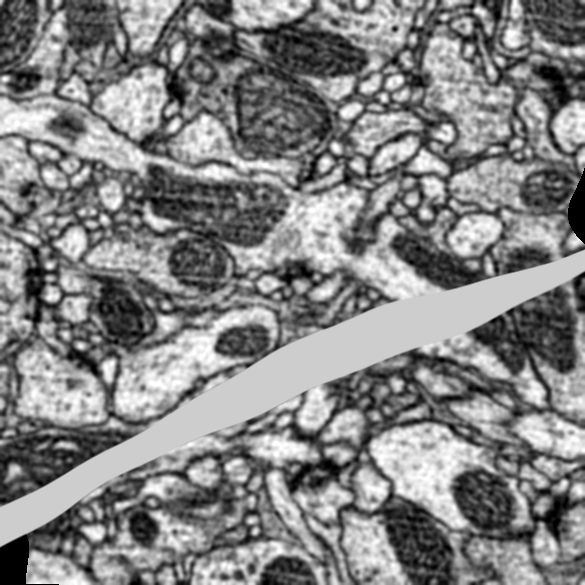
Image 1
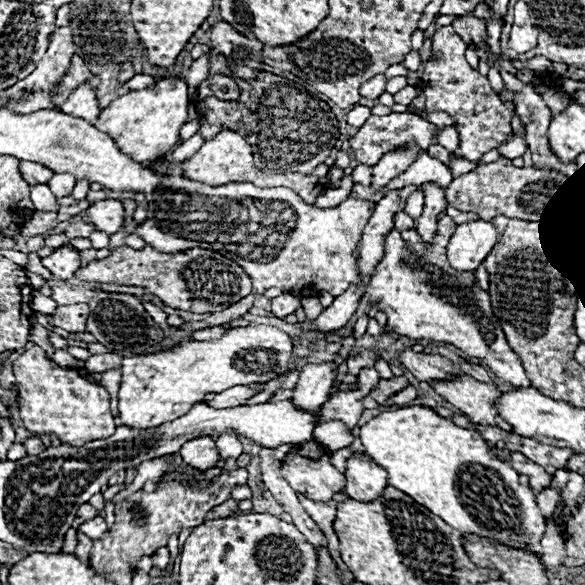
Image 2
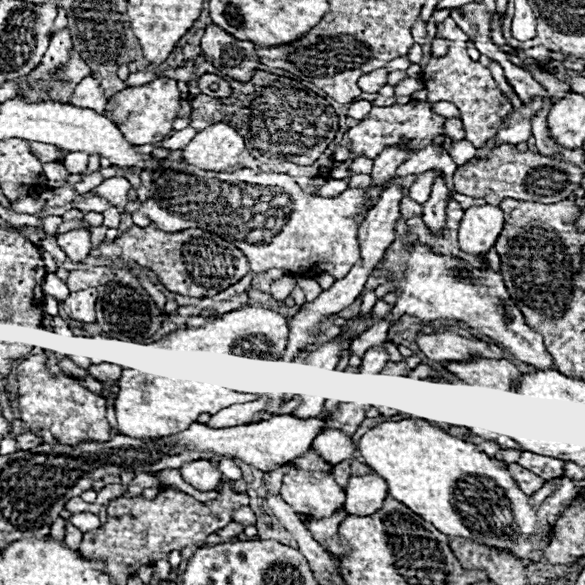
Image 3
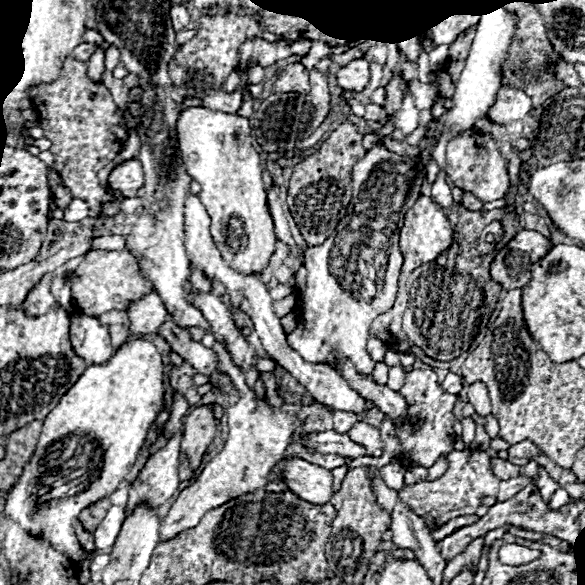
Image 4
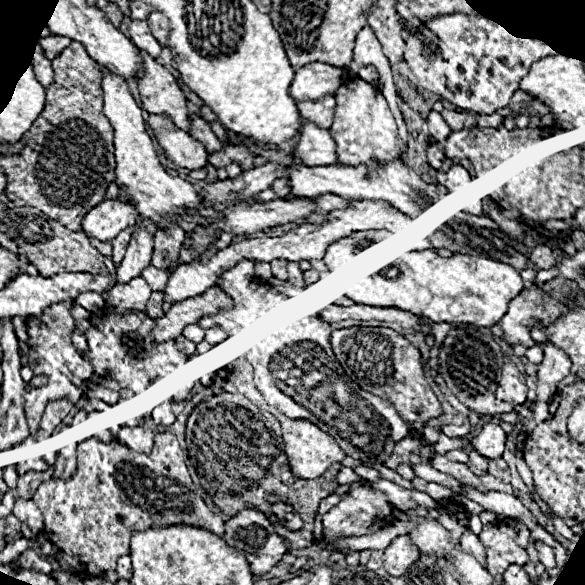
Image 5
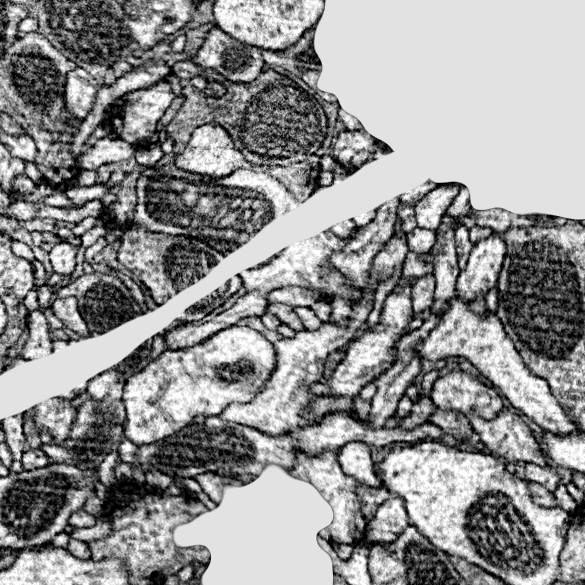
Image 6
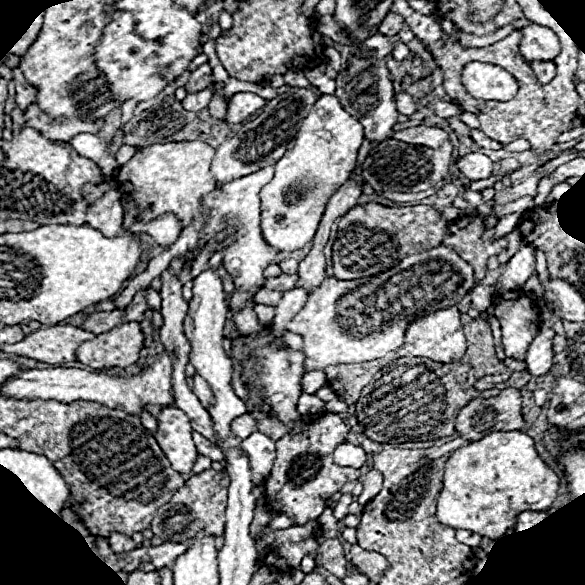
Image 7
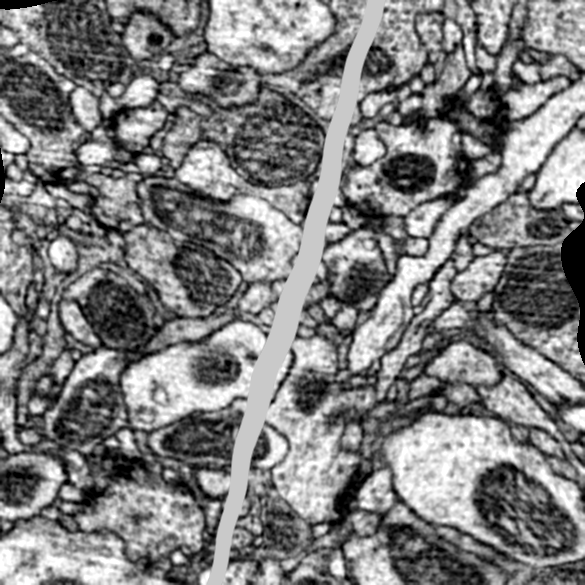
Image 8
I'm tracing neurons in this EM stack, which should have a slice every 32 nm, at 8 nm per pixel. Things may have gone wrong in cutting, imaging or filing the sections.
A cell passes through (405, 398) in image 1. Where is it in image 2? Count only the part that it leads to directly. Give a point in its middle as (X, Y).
(385, 388)

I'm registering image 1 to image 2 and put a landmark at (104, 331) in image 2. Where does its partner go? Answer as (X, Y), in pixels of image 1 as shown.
(105, 321)

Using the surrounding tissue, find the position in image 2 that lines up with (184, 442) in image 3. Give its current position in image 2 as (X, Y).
(187, 423)

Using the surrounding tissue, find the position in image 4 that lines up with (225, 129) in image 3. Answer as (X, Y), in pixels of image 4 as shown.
(444, 243)

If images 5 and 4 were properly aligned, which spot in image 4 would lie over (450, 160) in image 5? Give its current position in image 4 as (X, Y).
(106, 190)

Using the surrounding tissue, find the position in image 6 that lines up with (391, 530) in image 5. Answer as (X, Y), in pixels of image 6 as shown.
(100, 111)

